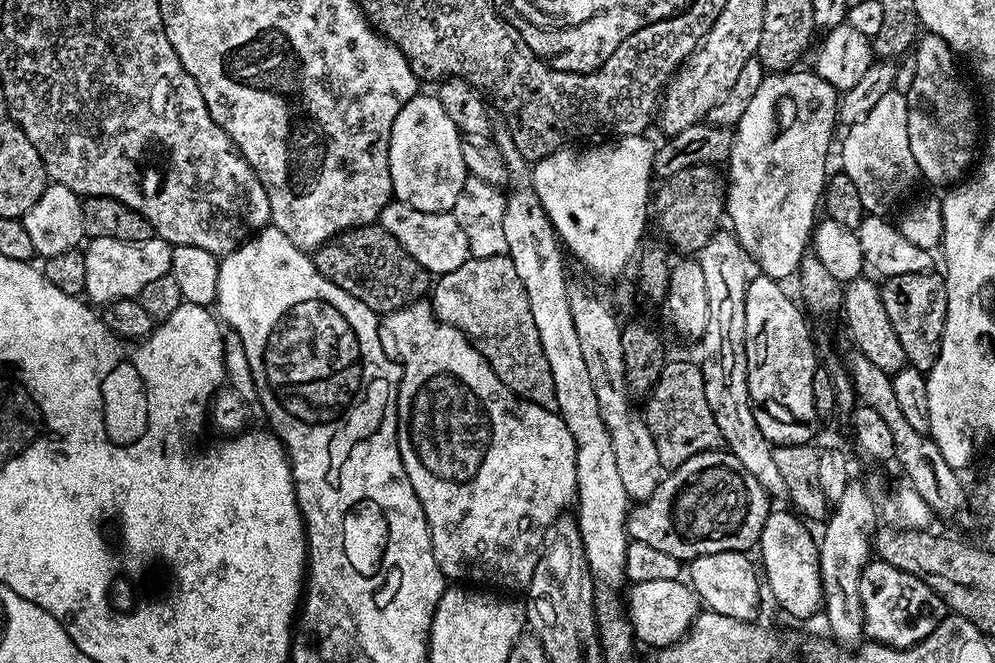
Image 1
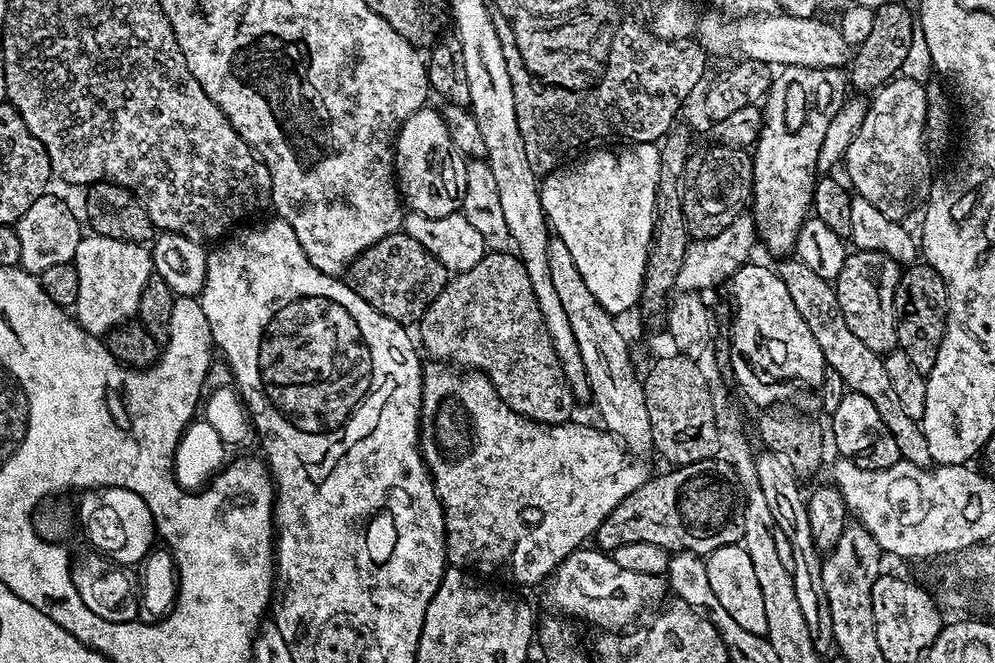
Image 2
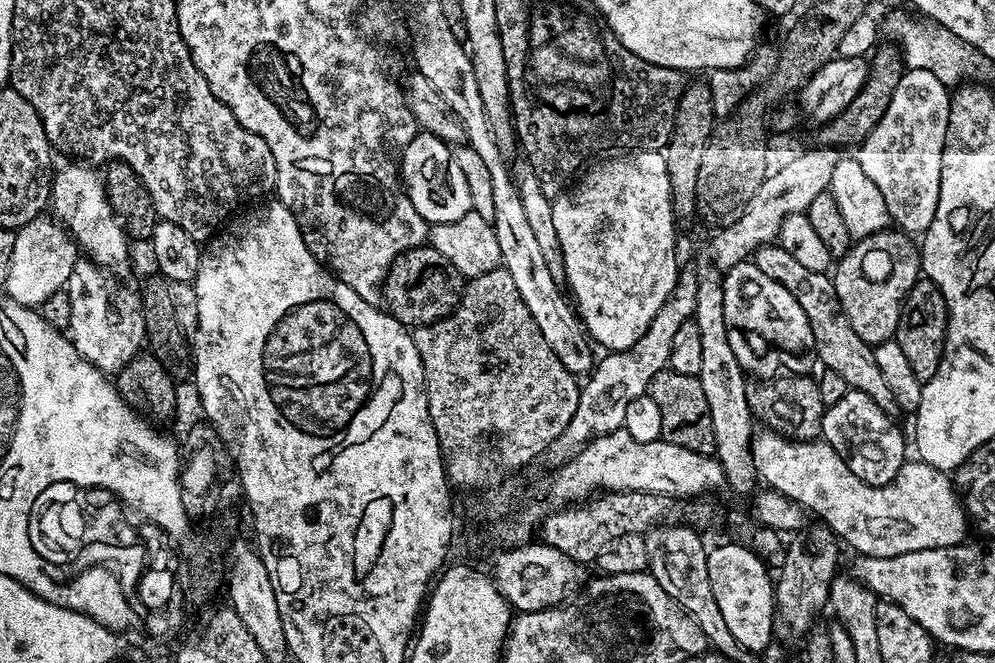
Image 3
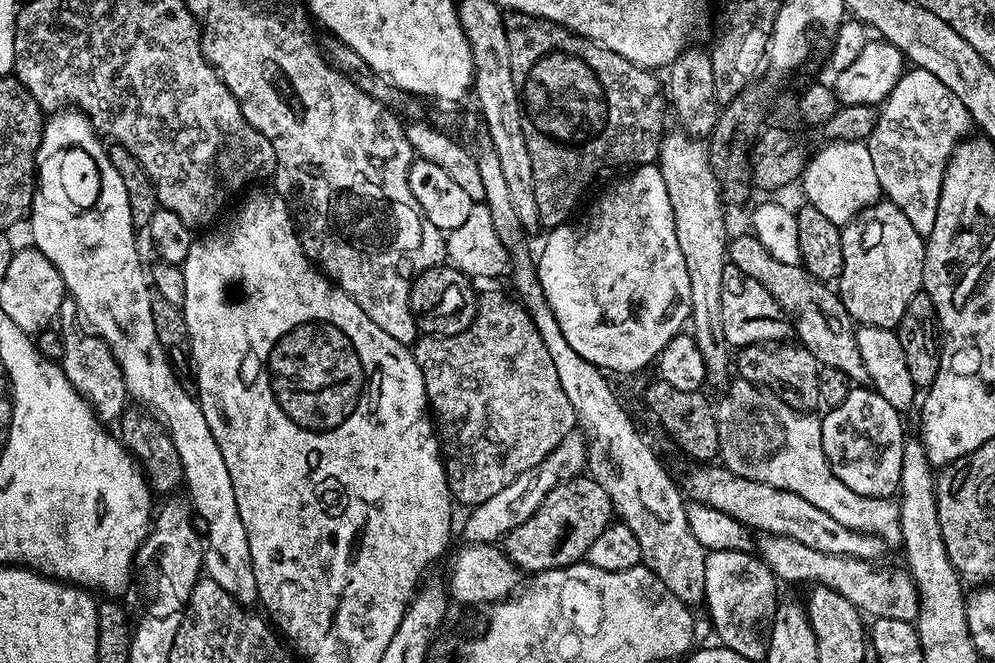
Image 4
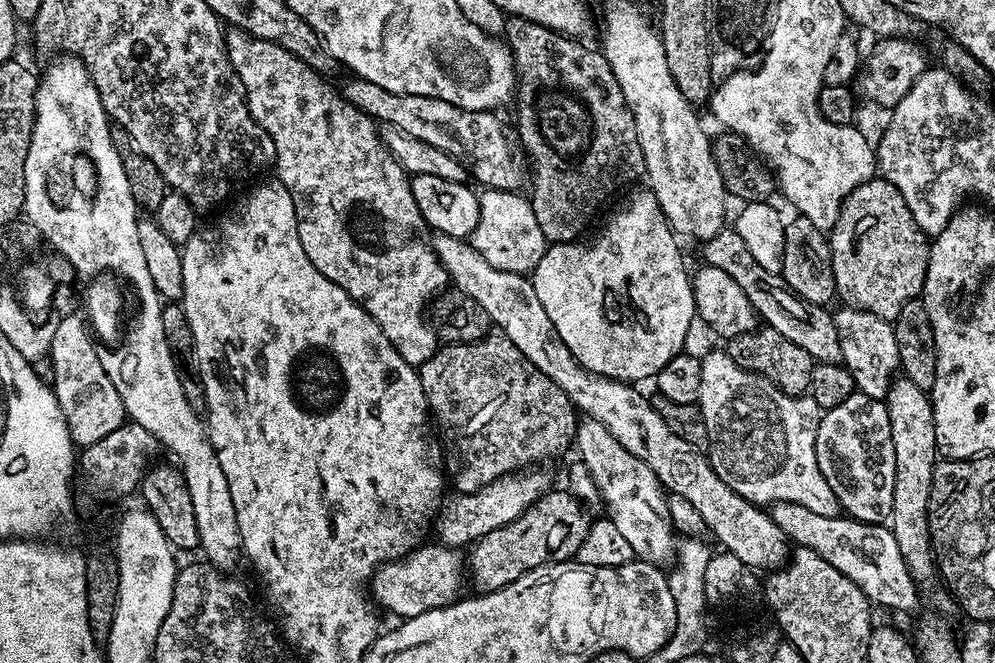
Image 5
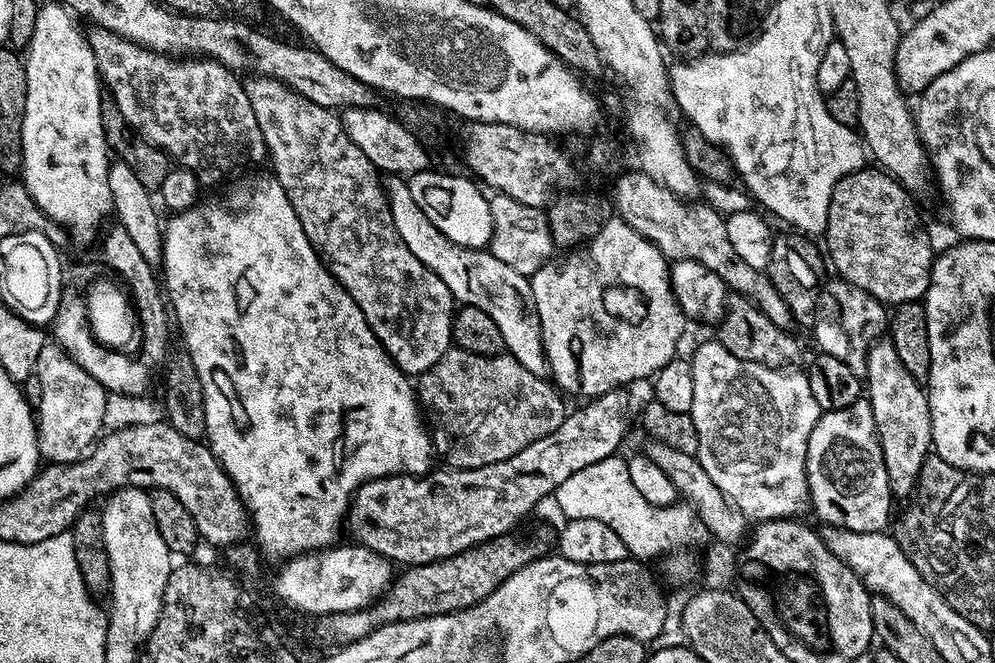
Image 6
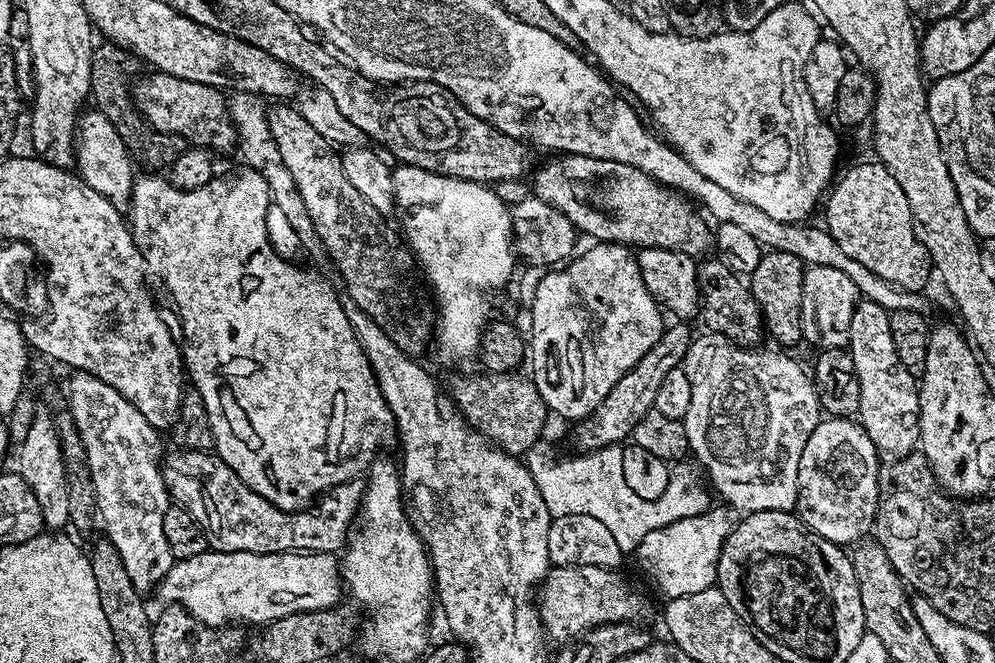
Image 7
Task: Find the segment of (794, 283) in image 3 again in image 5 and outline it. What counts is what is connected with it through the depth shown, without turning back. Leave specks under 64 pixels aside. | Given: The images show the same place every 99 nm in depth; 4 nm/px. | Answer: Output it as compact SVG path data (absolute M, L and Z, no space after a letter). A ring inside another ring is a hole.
M725 226L718 234L714 234L714 238L703 241L702 248L704 248L703 263L709 268L726 270L726 274L730 274L730 278L734 278L734 282L742 286L742 292L746 294L746 298L750 298L757 317L767 327L778 330L782 338L790 338L790 342L802 346L802 350L806 350L806 354L810 354L813 361L840 360L840 347L833 313L827 307L811 304L796 295L788 289L788 285L777 273L762 270L762 266L754 262L754 256L750 254L750 250L746 250L746 244L742 242L742 238L738 238L735 227Z

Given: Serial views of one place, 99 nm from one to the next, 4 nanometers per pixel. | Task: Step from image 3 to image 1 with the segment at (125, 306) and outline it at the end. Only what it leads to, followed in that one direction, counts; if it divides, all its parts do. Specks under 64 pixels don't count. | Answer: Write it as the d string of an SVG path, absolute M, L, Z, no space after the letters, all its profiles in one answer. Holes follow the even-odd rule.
M92 238L83 249L86 258L87 299L93 305L103 306L112 300L131 300L139 297L146 282L162 278L172 271L173 245L167 240L153 238L146 242L122 242L118 238Z

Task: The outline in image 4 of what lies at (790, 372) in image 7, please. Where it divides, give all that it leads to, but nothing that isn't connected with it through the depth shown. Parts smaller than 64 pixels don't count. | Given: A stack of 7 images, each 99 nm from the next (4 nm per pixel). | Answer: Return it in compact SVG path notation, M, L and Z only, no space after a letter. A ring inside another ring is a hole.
M733 379L724 390L724 397L720 401L717 399L714 404L718 442L720 443L718 456L723 467L750 482L762 482L766 486L774 486L786 492L793 492L798 498L804 498L806 502L810 502L810 506L816 506L818 510L822 510L822 514L828 514L834 522L838 522L855 532L879 536L885 545L892 546L892 544L899 545L901 543L899 507L888 498L854 494L850 490L850 486L846 486L833 474L828 460L824 457L824 450L820 447L821 417L819 415L795 412L774 393L750 380Z

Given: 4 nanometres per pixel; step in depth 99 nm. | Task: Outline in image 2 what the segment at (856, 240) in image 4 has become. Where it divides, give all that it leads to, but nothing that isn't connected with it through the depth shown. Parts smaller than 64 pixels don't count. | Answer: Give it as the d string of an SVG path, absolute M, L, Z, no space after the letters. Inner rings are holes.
M853 251L842 266L842 270L834 281L838 306L842 306L842 318L846 318L846 326L854 330L854 334L870 350L887 354L897 351L896 342L896 287L900 281L901 265L881 252Z

